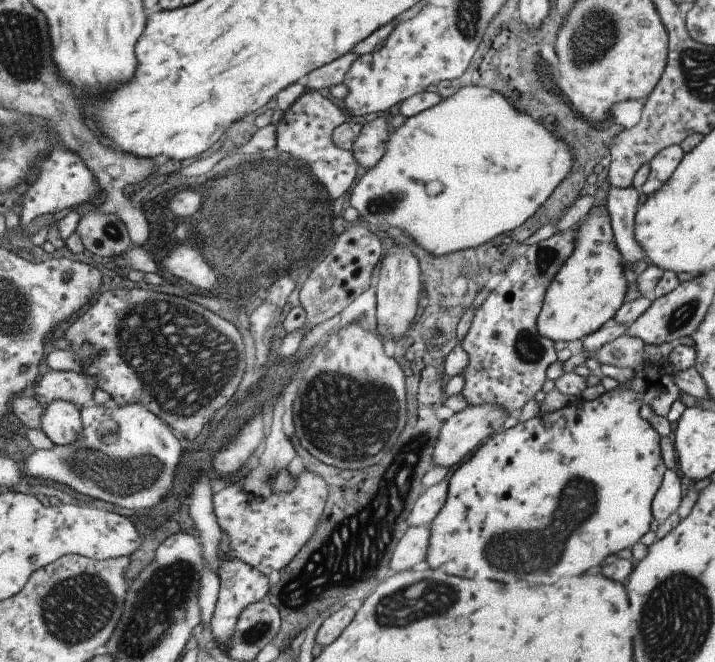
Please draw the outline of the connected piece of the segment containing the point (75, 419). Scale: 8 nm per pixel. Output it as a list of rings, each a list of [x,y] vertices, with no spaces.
[[[60,399],[49,402],[41,418],[41,430],[55,445],[71,445],[82,429],[81,412],[74,404]]]

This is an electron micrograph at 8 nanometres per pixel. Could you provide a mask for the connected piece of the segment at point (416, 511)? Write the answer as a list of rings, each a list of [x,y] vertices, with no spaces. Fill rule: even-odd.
[[[442,480],[439,483],[427,487],[426,490],[416,499],[412,512],[408,515],[407,523],[410,527],[417,527],[420,525],[428,526],[442,506],[444,506],[449,483]]]

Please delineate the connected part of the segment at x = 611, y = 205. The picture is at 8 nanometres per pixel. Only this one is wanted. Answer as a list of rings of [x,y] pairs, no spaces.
[[[610,185],[609,187],[606,207],[617,248],[625,263],[623,270],[628,284],[625,302],[630,302],[641,297],[636,286],[638,275],[632,271],[632,264],[638,260],[646,259],[644,250],[640,248],[640,244],[637,244],[636,238],[634,238],[635,215],[641,206],[641,192],[632,186],[630,188],[614,188]]]

